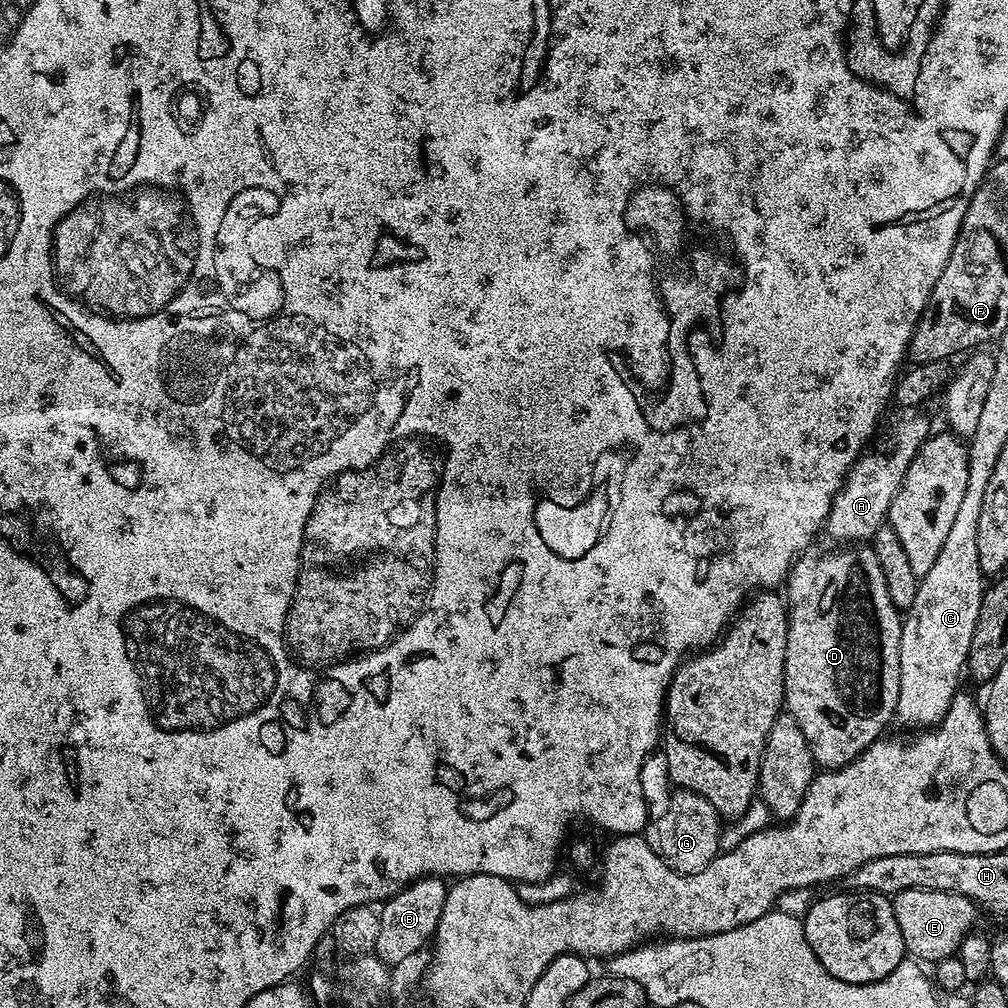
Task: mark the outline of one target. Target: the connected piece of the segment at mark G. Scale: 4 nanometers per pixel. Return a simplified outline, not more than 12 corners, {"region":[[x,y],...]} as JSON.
{"region":[[673,791],[642,835],[668,868],[693,876],[719,855],[722,818]]}

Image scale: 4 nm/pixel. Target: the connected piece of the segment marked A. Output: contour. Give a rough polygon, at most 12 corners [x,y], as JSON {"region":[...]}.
{"region":[[908,414],[863,453],[825,533],[862,544],[887,521],[929,422]]}

